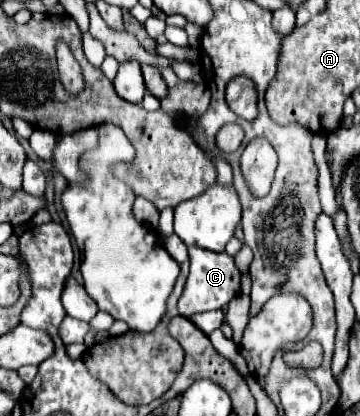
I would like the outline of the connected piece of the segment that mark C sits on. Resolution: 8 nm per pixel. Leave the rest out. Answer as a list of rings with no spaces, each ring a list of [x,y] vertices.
[[[191,247],[189,257],[191,257],[191,273],[187,277],[185,291],[177,303],[179,315],[191,317],[195,313],[203,313],[203,311],[211,311],[211,309],[223,309],[233,297],[239,295],[241,273],[235,267],[233,257],[229,257],[227,253],[213,253],[213,251],[199,249],[199,247]]]

